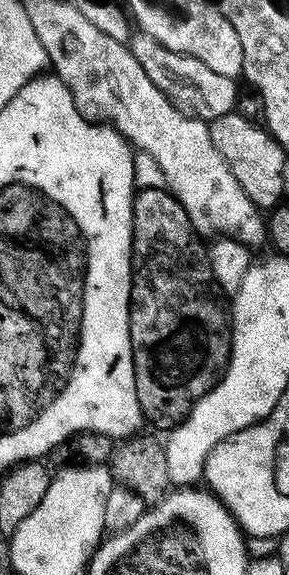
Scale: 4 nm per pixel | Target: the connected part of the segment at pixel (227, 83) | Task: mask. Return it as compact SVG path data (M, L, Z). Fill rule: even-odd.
M142 32L130 35L129 47L137 64L141 64L141 68L145 68L145 76L149 76L149 80L157 88L161 88L163 95L182 114L189 114L192 118L210 120L217 116L230 114L236 109L236 79L213 72L212 68L201 64L201 60L197 60L193 56L182 55L181 52L173 52L169 48L157 44L157 40L153 40L153 36Z

